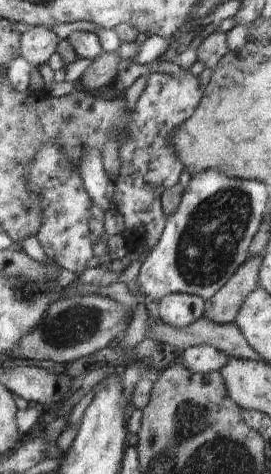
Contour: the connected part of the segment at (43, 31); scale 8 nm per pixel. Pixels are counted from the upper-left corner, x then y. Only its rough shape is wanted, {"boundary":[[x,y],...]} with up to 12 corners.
{"boundary":[[34,26],[22,35],[21,55],[46,65],[61,41],[48,26]]}

